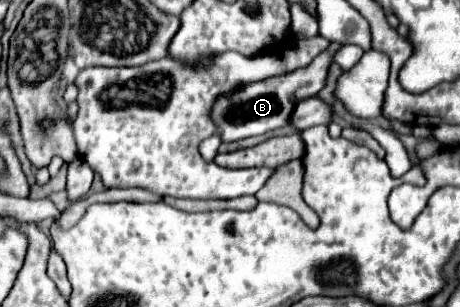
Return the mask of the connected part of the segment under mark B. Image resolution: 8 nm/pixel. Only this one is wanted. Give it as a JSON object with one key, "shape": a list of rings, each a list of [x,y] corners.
{"shape":[[[332,43],[324,53],[320,53],[310,65],[306,65],[302,69],[296,69],[292,73],[284,73],[284,75],[278,75],[278,77],[254,81],[254,83],[242,83],[230,95],[216,97],[216,101],[210,109],[210,119],[214,121],[222,143],[238,141],[238,139],[252,137],[252,135],[264,135],[272,129],[288,125],[288,117],[290,117],[296,101],[306,99],[306,97],[314,97],[324,87],[328,67],[330,67],[330,61],[332,61],[332,53],[338,47],[340,47],[338,43]]]}

